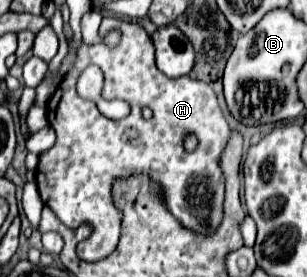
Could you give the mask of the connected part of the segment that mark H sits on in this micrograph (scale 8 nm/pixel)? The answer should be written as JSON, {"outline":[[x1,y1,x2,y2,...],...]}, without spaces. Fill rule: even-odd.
{"outline":[[105,17,99,35,105,35,113,27,121,31,121,45,117,49,107,49,103,43,85,45,85,41,77,45,73,69,65,73,46,105,47,119,57,133,55,147,43,151,37,165,47,167,47,175,51,177,43,203,51,207,57,219,71,229,77,229,81,223,93,225,93,235,77,243,77,255,83,261,105,259,117,247,121,215,111,201,111,183,121,175,151,173,161,183,167,207,187,229,207,233,217,229,223,217,225,187,219,155,229,139,229,125,219,109,217,95,205,81,165,77,153,61,153,39,143,25,119,17],[91,63,99,65,105,75,103,99,125,99,131,105,131,115,119,123,101,115,95,103,77,101,77,75],[143,107,153,111,151,119,141,117],[185,131,193,131,199,137,193,153,183,149,181,139]]}

